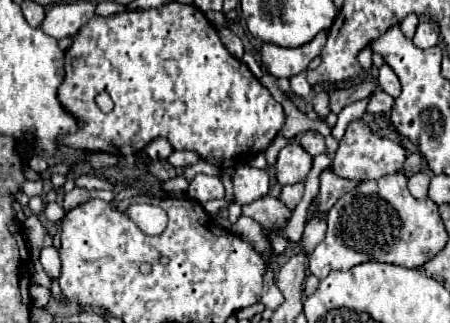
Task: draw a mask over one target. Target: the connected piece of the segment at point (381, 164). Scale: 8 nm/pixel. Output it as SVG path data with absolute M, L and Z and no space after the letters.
M355 120L349 124L345 136L339 142L339 150L333 158L333 172L341 178L353 178L353 180L373 180L387 174L397 174L403 168L405 162L405 148L393 140L385 140L369 130L369 126L363 120Z

